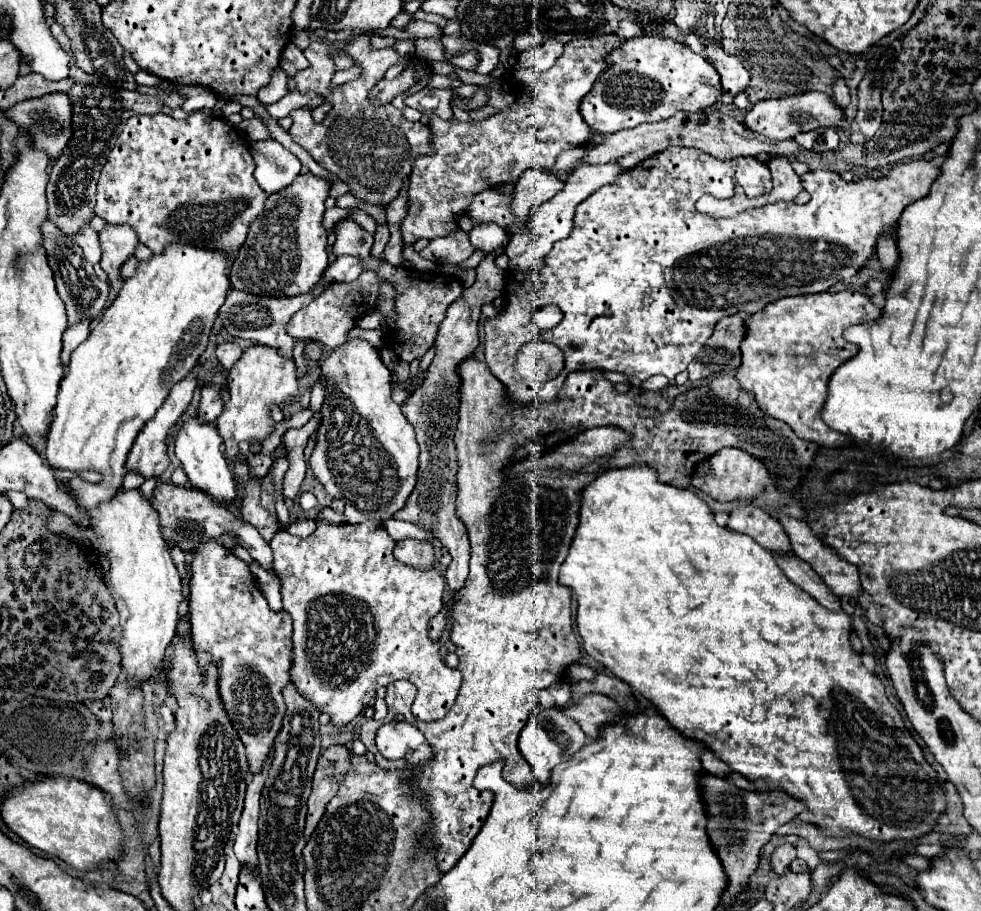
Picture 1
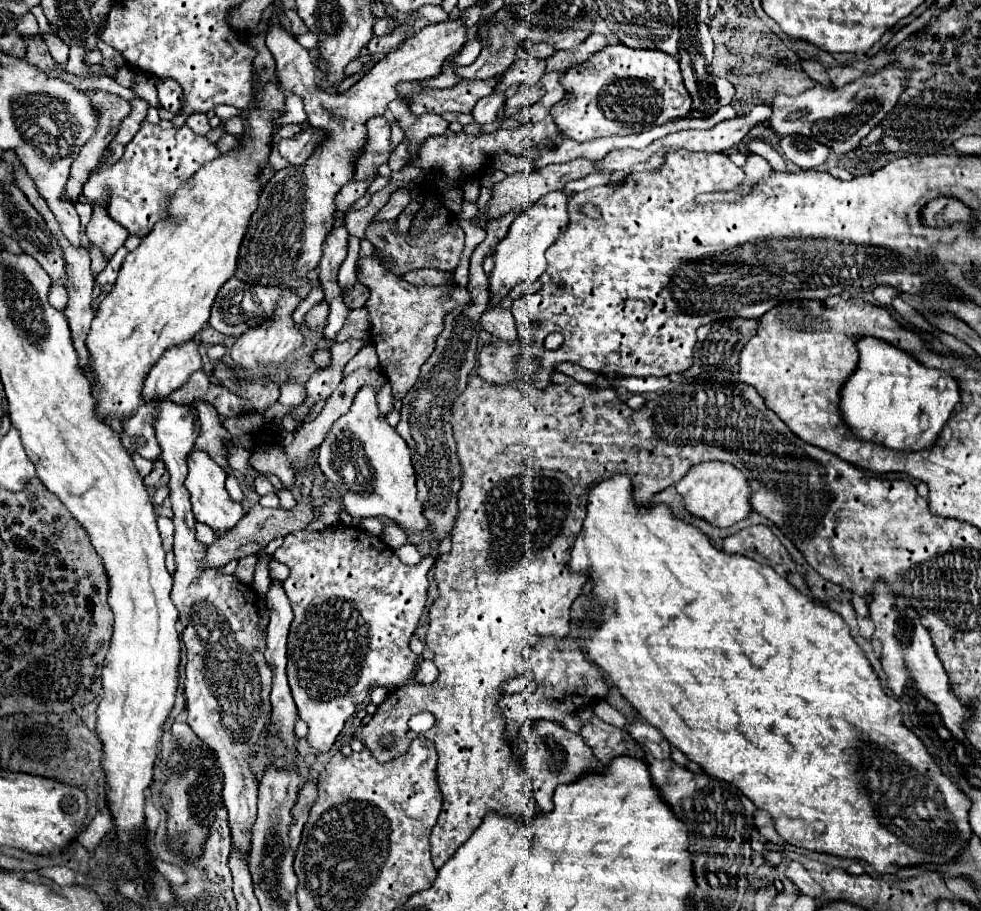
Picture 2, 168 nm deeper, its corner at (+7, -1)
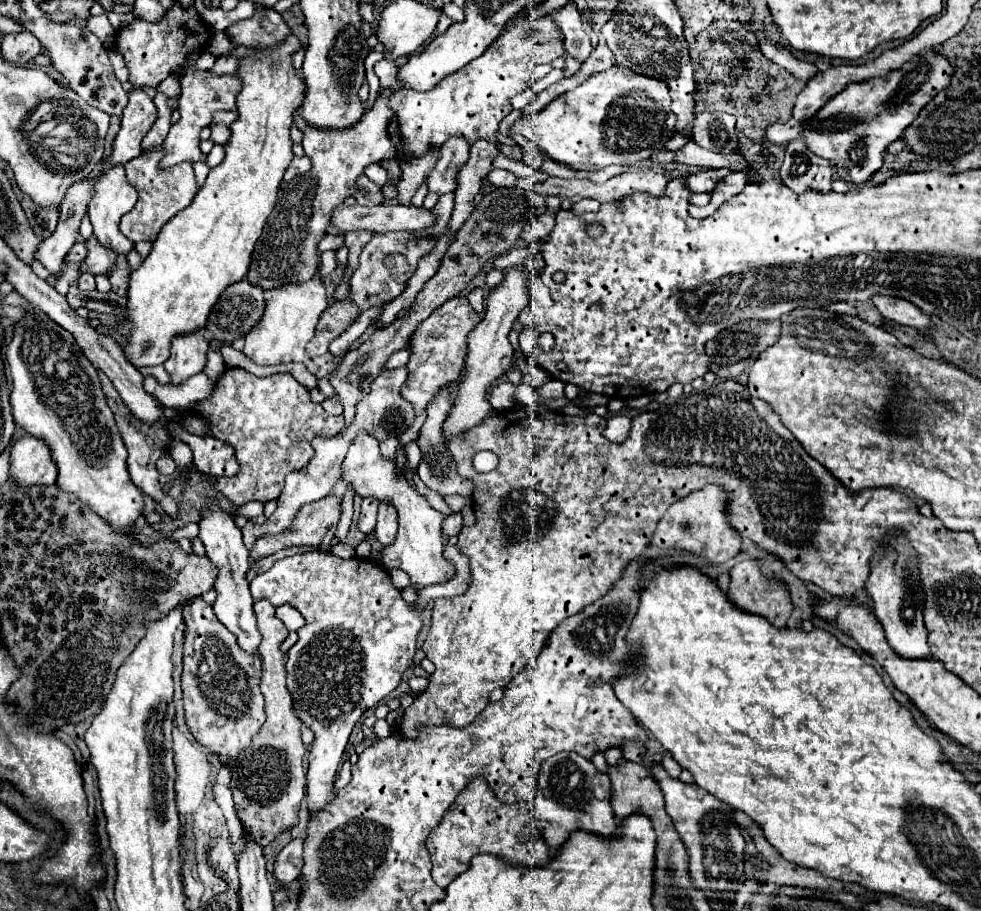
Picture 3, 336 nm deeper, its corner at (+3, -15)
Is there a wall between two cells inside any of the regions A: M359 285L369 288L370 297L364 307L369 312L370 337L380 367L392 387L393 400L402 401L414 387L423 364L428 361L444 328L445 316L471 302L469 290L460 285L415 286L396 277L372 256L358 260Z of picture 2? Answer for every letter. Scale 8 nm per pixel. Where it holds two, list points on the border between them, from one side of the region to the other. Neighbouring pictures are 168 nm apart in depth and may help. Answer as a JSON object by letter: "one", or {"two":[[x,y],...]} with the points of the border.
{"A":"one"}

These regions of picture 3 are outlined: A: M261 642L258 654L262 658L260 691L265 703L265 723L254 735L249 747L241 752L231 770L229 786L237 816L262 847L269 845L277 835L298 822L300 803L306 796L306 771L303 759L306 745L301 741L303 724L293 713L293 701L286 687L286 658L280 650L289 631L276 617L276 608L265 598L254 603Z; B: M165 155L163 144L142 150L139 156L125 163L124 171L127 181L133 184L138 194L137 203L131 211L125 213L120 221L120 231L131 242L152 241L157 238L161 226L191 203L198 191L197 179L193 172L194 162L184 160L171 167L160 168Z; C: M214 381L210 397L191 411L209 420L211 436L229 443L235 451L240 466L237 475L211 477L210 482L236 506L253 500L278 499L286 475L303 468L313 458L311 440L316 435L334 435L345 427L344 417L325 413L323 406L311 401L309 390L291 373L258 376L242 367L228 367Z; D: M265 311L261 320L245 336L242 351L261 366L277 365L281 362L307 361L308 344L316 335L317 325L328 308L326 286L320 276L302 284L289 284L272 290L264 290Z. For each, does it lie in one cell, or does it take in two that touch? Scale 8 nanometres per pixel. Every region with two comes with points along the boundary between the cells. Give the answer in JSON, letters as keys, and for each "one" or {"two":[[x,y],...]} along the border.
{"A":"one","B":"one","C":"one","D":"one"}

